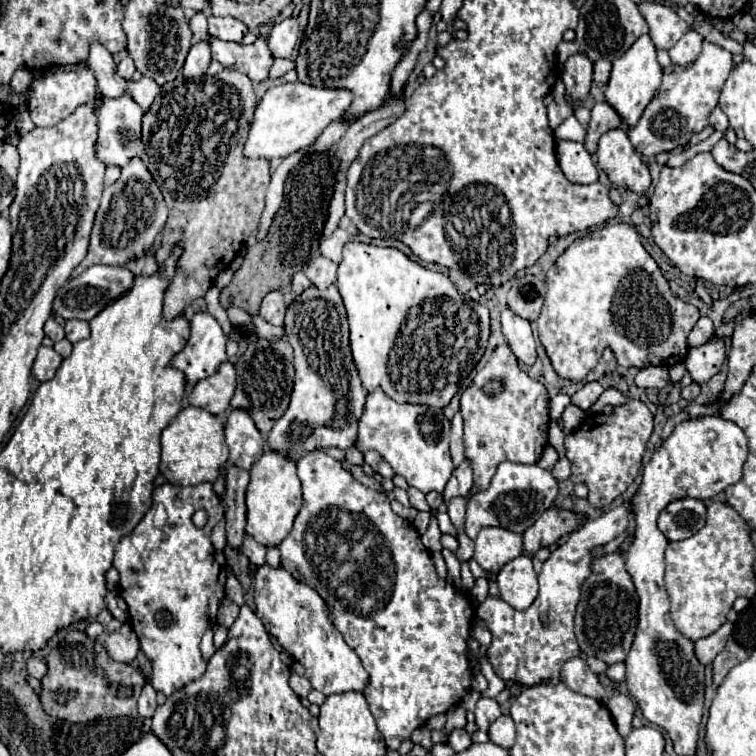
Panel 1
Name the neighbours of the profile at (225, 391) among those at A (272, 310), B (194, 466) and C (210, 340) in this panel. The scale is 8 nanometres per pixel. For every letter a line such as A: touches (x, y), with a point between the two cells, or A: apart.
A: apart
B: touches (206, 410)
C: touches (209, 375)

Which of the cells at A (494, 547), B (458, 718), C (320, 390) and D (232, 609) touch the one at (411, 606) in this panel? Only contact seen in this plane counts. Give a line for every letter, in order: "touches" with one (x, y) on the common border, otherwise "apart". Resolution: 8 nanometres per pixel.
A: apart
B: touches (452, 706)
C: touches (309, 453)
D: apart

